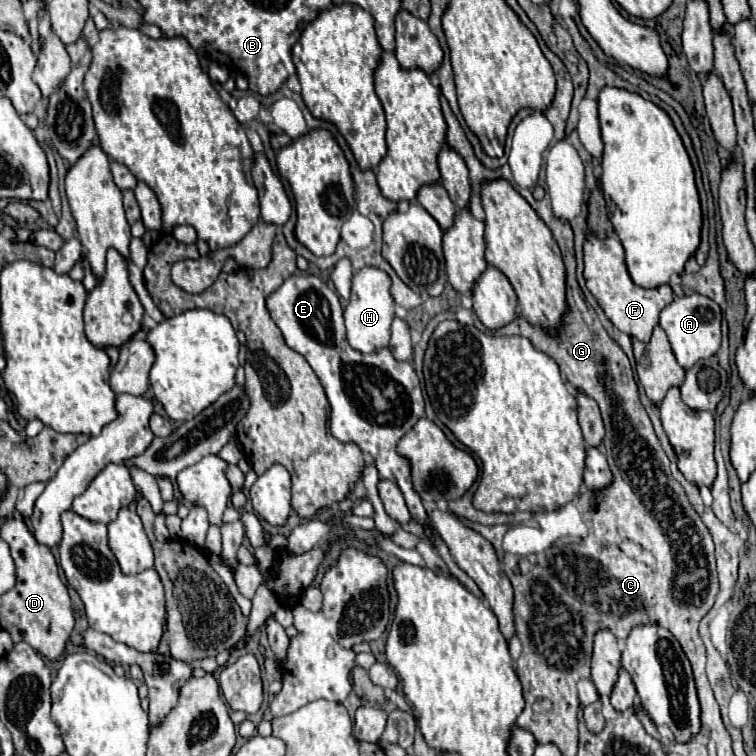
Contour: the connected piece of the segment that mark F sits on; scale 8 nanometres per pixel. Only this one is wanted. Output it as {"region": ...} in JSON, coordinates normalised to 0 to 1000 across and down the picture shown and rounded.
{"region":[[[810,311],[799,319],[775,316],[775,321],[772,321],[772,348],[775,348],[772,369],[775,369],[778,385],[788,393],[788,398],[799,409],[802,419],[812,427],[812,433],[817,433],[823,440],[833,443],[836,448],[857,454],[865,433],[870,430],[873,411],[892,398],[892,385],[886,377],[873,377],[868,382],[852,382],[852,380],[839,377],[825,345],[828,345],[825,327],[817,313]]]}

